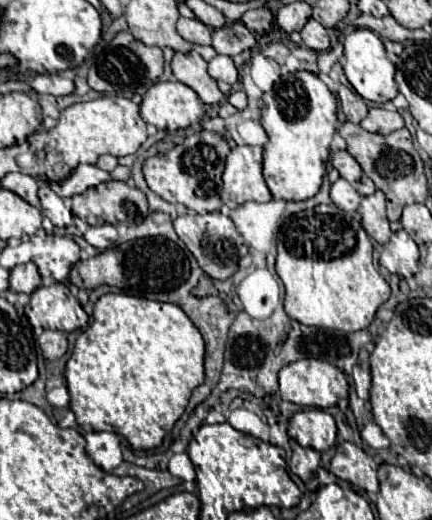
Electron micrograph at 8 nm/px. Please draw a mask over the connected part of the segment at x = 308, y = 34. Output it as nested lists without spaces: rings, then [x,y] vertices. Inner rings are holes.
[[[308,19],[308,23],[304,25],[304,29],[300,31],[302,35],[302,41],[308,49],[314,49],[314,51],[326,51],[330,49],[330,37],[328,37],[328,31],[324,29],[324,25],[320,25],[316,19]]]

